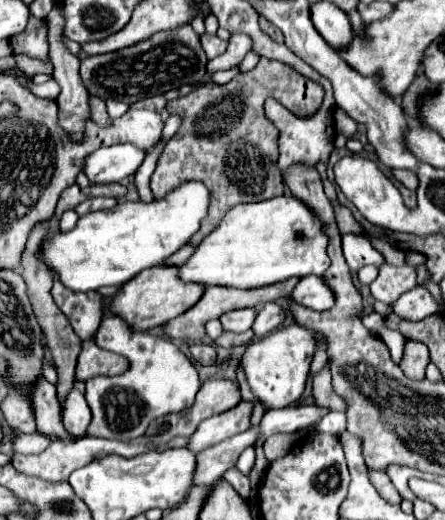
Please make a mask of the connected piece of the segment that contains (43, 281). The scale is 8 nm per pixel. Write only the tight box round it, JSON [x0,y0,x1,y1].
[20,222,82,402]

